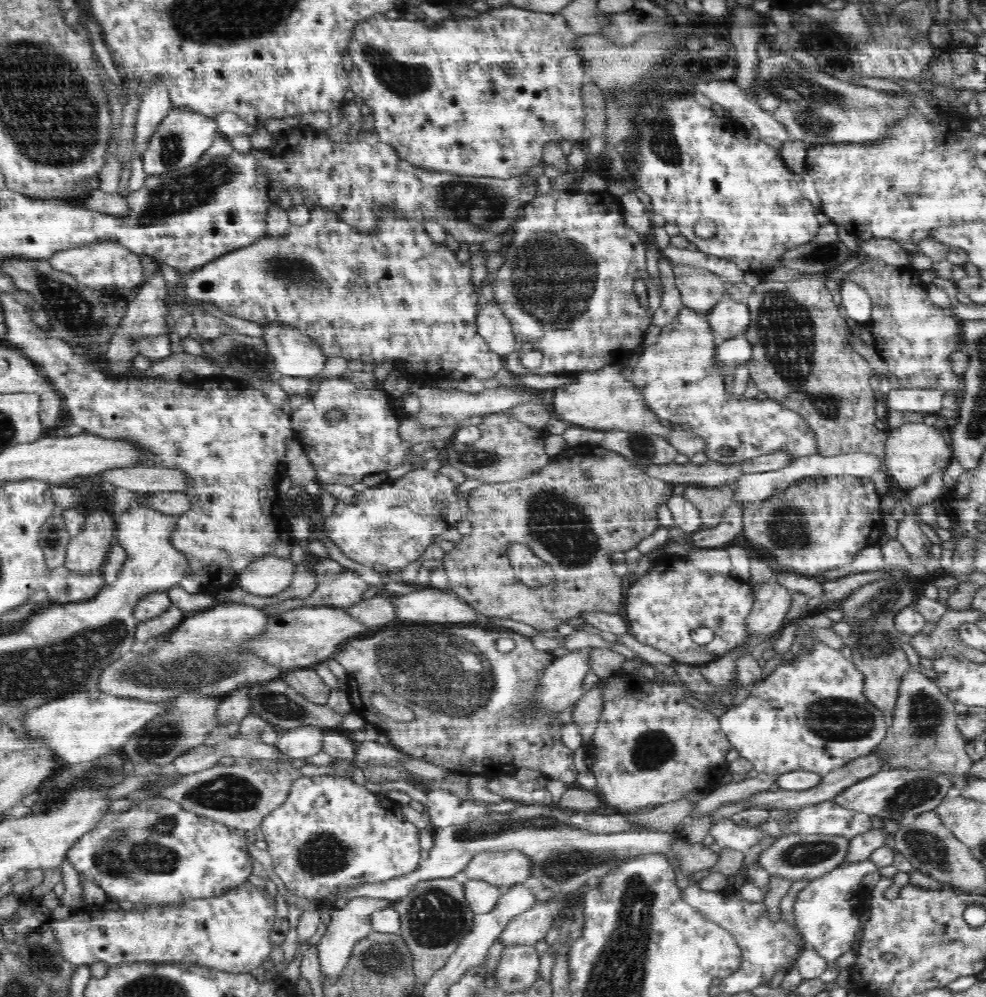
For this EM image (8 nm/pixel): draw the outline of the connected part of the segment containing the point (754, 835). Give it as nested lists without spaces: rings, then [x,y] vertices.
[[[720,818],[715,821],[715,825],[709,830],[720,848],[729,847],[732,850],[744,851],[758,842],[764,840],[766,832],[756,826],[740,826],[734,824],[730,818]]]

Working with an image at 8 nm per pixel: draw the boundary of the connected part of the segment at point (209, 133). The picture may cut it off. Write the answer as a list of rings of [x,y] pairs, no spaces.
[[[170,108],[166,118],[158,124],[158,130],[148,140],[148,146],[142,155],[143,175],[160,176],[166,172],[184,170],[188,166],[194,166],[212,146],[218,134],[220,132],[214,118],[202,116],[193,110]]]

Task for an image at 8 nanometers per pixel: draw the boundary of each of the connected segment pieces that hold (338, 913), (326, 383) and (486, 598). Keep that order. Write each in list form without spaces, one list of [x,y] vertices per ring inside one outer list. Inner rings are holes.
[[[368,896],[354,897],[348,899],[342,908],[337,908],[332,913],[327,930],[316,946],[321,976],[326,975],[326,977],[334,979],[342,972],[354,950],[354,945],[373,931],[370,924],[371,914],[392,904],[393,901],[388,899]]]
[[[344,378],[320,380],[318,392],[304,396],[304,402],[290,415],[293,438],[299,442],[316,471],[320,484],[343,484],[352,487],[364,476],[394,470],[402,464],[410,443],[398,436],[397,414],[402,398],[392,398],[382,388],[354,387]],[[329,410],[342,410],[345,419],[331,425],[324,417]]]
[[[589,444],[587,446],[568,447],[559,455],[549,458],[544,465],[536,473],[528,475],[526,478],[512,480],[508,482],[492,482],[484,483],[472,489],[467,498],[467,507],[469,513],[467,520],[472,525],[472,532],[468,536],[463,536],[458,544],[451,550],[445,553],[442,566],[446,569],[448,575],[449,589],[454,592],[459,598],[466,600],[470,606],[474,606],[480,614],[484,616],[498,616],[498,618],[510,618],[514,622],[524,622],[536,628],[536,630],[553,630],[559,624],[567,622],[570,618],[580,617],[583,612],[607,612],[607,613],[622,613],[622,606],[624,604],[624,594],[627,588],[626,578],[616,575],[612,569],[613,560],[611,556],[614,552],[631,552],[631,549],[644,538],[651,536],[658,528],[658,518],[656,508],[658,505],[668,502],[673,495],[672,489],[674,483],[664,482],[657,478],[650,478],[645,474],[642,464],[635,464],[628,460],[625,456],[617,452],[608,450],[601,445]],[[517,542],[527,546],[538,558],[541,558],[546,564],[549,564],[554,571],[554,580],[550,584],[544,586],[536,586],[530,588],[526,586],[521,580],[517,579],[515,571],[508,557],[508,550],[510,544]]]

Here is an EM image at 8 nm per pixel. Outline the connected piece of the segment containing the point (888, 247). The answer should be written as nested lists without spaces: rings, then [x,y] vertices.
[[[872,238],[858,245],[858,255],[866,259],[879,259],[896,267],[909,267],[912,256],[891,238]]]

